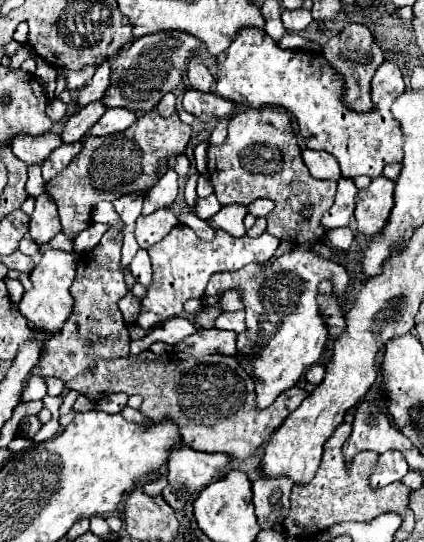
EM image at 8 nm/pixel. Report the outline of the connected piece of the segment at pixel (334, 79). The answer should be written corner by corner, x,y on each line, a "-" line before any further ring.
244,29
224,55
218,55
218,81
214,93
252,109
262,109
266,105
284,107
296,117
304,145
308,149
332,153
340,163
342,177
382,175
384,165
400,163
402,157
404,133
390,113
390,105
406,91
402,69
392,61
384,61
372,79
374,111
356,113
344,105
344,77
336,73
330,63
322,63
320,59
324,59
324,55
318,51
282,49
266,33

